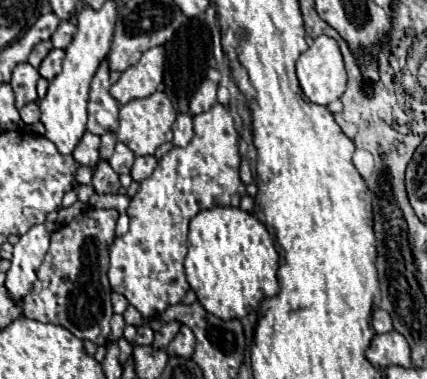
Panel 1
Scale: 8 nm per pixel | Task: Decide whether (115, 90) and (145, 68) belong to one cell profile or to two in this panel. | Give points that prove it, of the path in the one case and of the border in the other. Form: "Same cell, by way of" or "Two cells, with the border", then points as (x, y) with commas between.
Same cell, by way of (128, 75)

